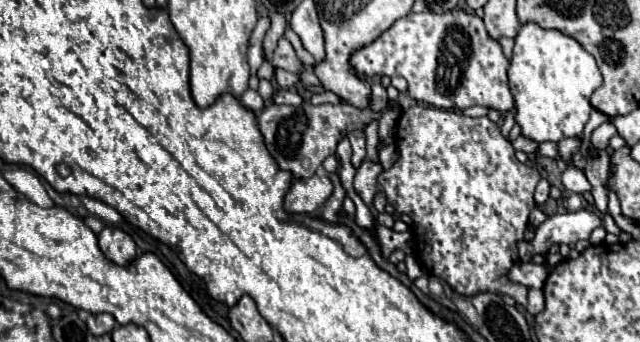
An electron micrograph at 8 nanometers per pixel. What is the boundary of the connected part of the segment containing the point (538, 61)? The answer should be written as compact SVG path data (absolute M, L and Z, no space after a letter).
M533 21L521 25L515 37L507 75L515 97L515 121L521 125L521 133L537 143L579 137L593 109L589 97L603 83L593 55L573 37L557 29L543 29Z

